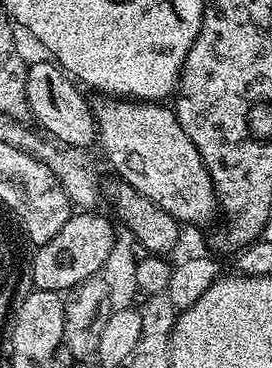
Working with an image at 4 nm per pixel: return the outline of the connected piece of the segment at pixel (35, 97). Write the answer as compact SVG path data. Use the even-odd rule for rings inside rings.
M44 59L45 61L37 61L28 66L29 78L27 79L27 103L29 104L29 112L32 120L37 120L36 124L52 140L60 143L62 146L79 149L82 151L88 150L88 145L98 140L97 136L97 121L93 118L93 106L90 98L85 98L82 86L78 84L74 78L70 77L56 61L52 59Z

